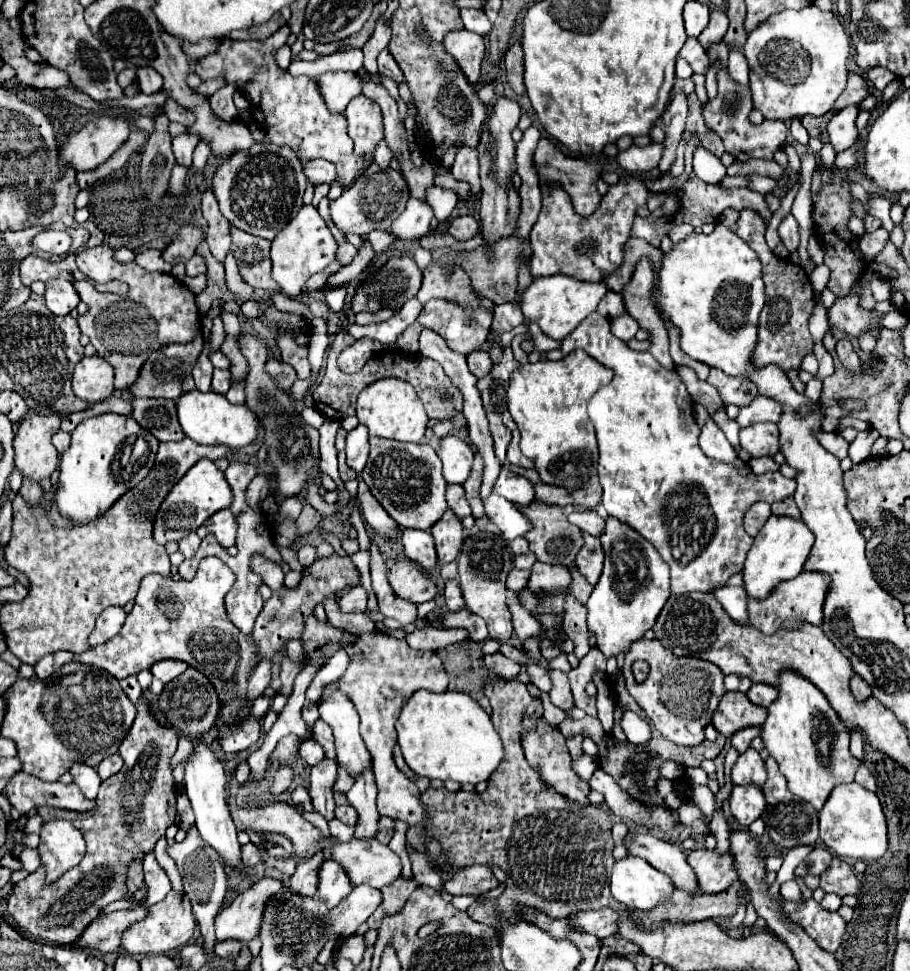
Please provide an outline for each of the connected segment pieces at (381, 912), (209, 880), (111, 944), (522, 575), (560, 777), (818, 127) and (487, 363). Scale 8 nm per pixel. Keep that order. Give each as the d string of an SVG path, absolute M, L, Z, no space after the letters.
M398 877L398 881L396 881L394 885L384 887L384 889L382 889L382 897L384 897L382 907L378 907L378 911L374 911L374 915L366 921L368 927L370 927L370 929L378 929L380 923L382 923L382 919L384 919L386 915L396 915L398 909L404 907L406 899L410 897L410 893L412 893L416 887L418 887L418 883L416 883L414 879L408 881L408 879L404 879L404 877Z
M190 827L186 831L186 839L182 843L172 843L166 847L166 853L176 861L178 871L182 875L184 881L184 891L192 903L194 915L198 919L198 927L200 933L204 937L204 947L208 953L212 953L212 945L216 943L214 937L214 917L218 915L222 901L224 901L224 893L226 893L226 871L224 871L224 863L220 859L220 855L208 845L204 843L204 839L200 837L196 827Z
M134 907L134 909L114 911L114 913L100 917L100 919L94 919L86 927L82 937L78 939L78 945L86 947L86 949L96 949L100 953L118 951L120 941L122 941L122 933L130 925L142 921L146 915L148 915L146 907Z
M514 569L510 575L508 575L508 589L512 591L522 591L526 585L528 585L528 579L530 579L530 571L522 571L522 569Z
M524 717L524 755L528 759L528 763L542 775L544 783L554 787L560 795L580 803L580 805L590 805L588 801L588 793L590 793L590 787L586 781L582 781L574 771L572 771L572 757L568 753L568 747L566 747L566 737L552 729L544 719L538 719L538 721L532 721L530 717Z
M826 113L826 115L820 115L820 117L812 117L812 115L806 115L802 117L802 125L806 127L806 131L810 133L810 137L816 137L820 139L822 143L828 143L828 133L826 133L826 125L830 121L830 115L832 113Z
M486 351L468 353L466 359L468 359L470 371L472 371L478 379L482 379L482 375L490 375L490 371L492 371L492 367L494 367L494 363L492 363L492 359L490 359L490 355L488 355Z

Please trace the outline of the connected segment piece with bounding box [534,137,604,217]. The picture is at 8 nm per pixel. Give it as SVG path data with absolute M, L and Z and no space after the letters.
M542 137L542 139L538 141L536 151L534 151L534 167L536 167L536 171L538 171L538 177L542 177L544 181L548 181L548 183L552 181L552 183L558 183L560 187L564 187L564 191L570 195L570 199L572 199L574 209L576 209L578 215L588 217L588 215L592 215L592 213L596 211L596 207L598 207L598 203L600 203L600 199L602 199L602 195L600 195L598 189L596 189L596 181L600 179L602 169L604 169L602 163L598 163L598 161L588 163L588 161L584 161L584 159L566 157L550 139Z

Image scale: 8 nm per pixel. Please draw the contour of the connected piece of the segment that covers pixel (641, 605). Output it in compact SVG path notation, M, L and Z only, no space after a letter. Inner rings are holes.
M614 517L606 521L606 533L600 539L606 553L604 571L586 607L588 607L588 631L596 637L596 649L600 649L608 659L608 657L618 657L620 653L628 653L630 645L634 641L640 641L644 633L652 629L658 613L662 611L664 603L670 597L670 569L666 567L662 557L654 551L654 545L650 541L642 539L642 535L638 535L634 529L624 527L624 523L618 523L618 519Z

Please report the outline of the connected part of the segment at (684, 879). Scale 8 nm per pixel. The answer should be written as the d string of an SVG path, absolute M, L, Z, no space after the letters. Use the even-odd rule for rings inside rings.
M628 833L624 837L624 843L630 855L646 859L652 867L668 875L676 889L688 891L692 895L700 895L696 873L686 863L686 853L678 845L642 833Z

